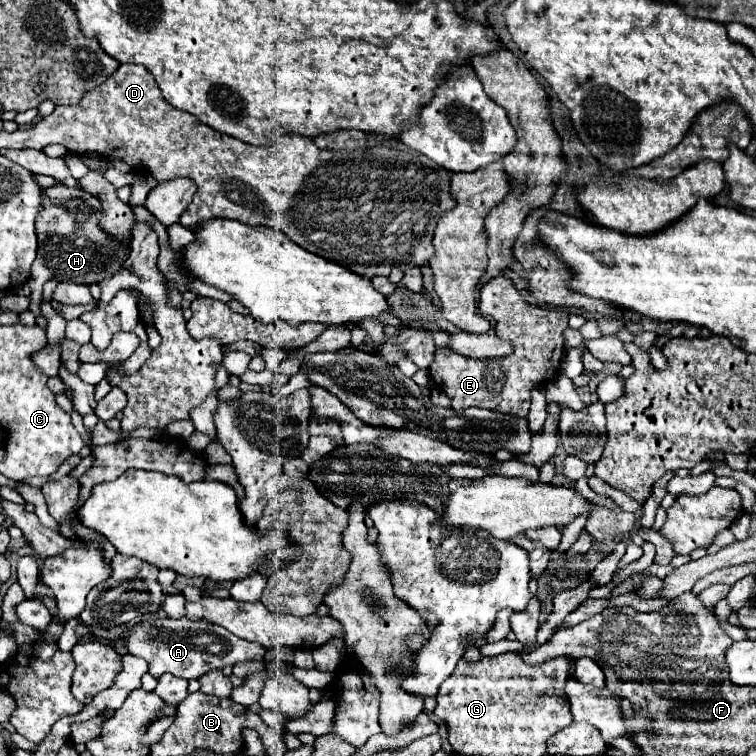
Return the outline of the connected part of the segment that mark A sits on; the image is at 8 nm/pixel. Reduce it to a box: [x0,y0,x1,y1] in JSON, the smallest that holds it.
[124,613,266,681]

